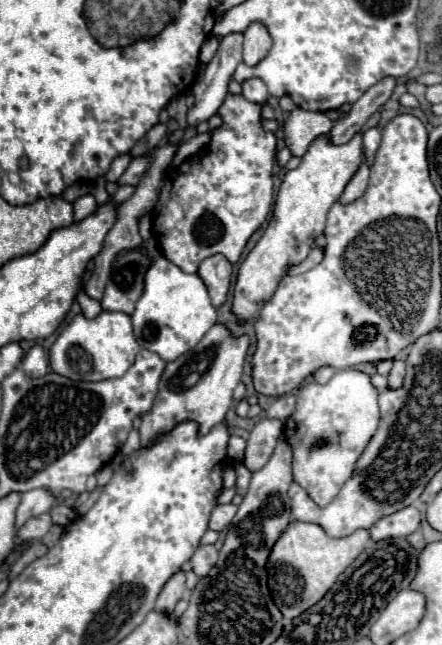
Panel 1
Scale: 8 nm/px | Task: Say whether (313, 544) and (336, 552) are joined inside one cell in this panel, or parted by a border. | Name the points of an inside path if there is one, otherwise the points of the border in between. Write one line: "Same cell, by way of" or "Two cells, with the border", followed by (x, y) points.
Same cell, by way of (325, 545)

